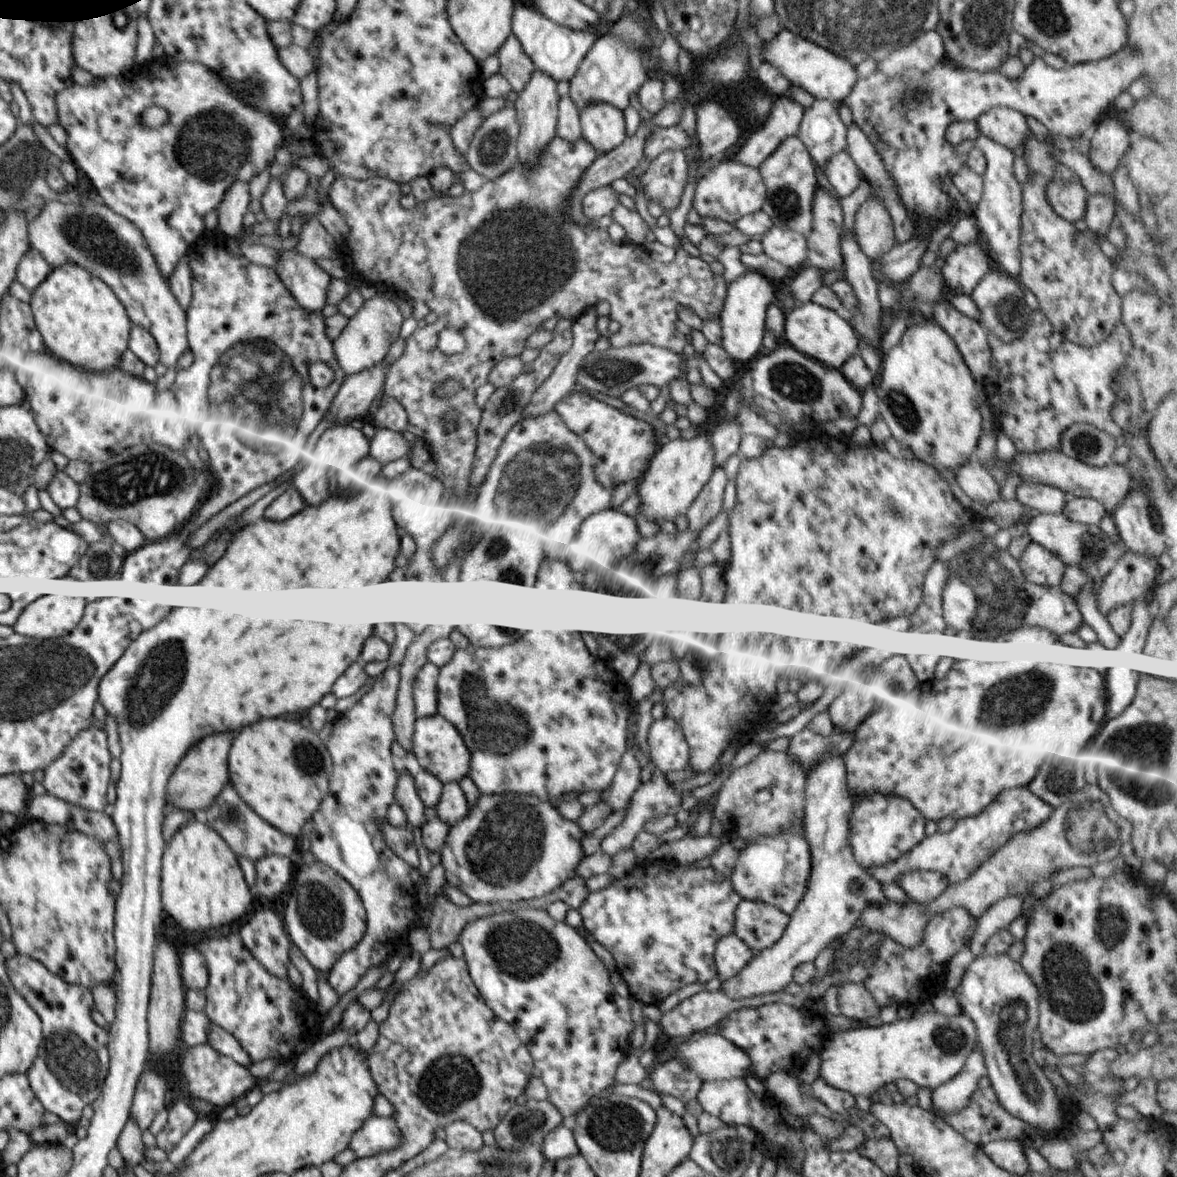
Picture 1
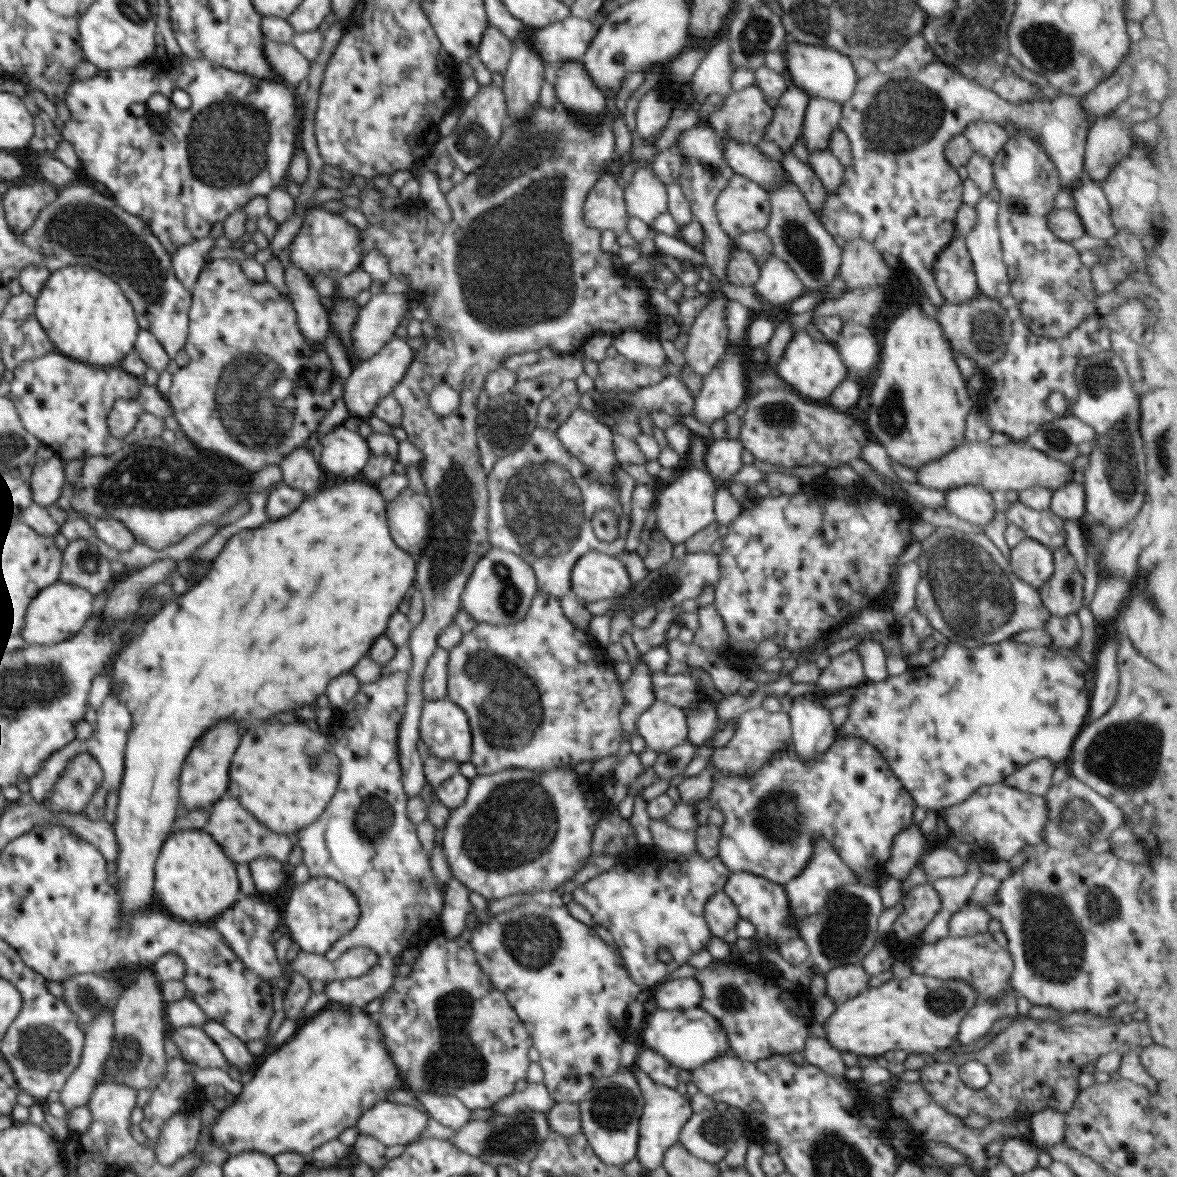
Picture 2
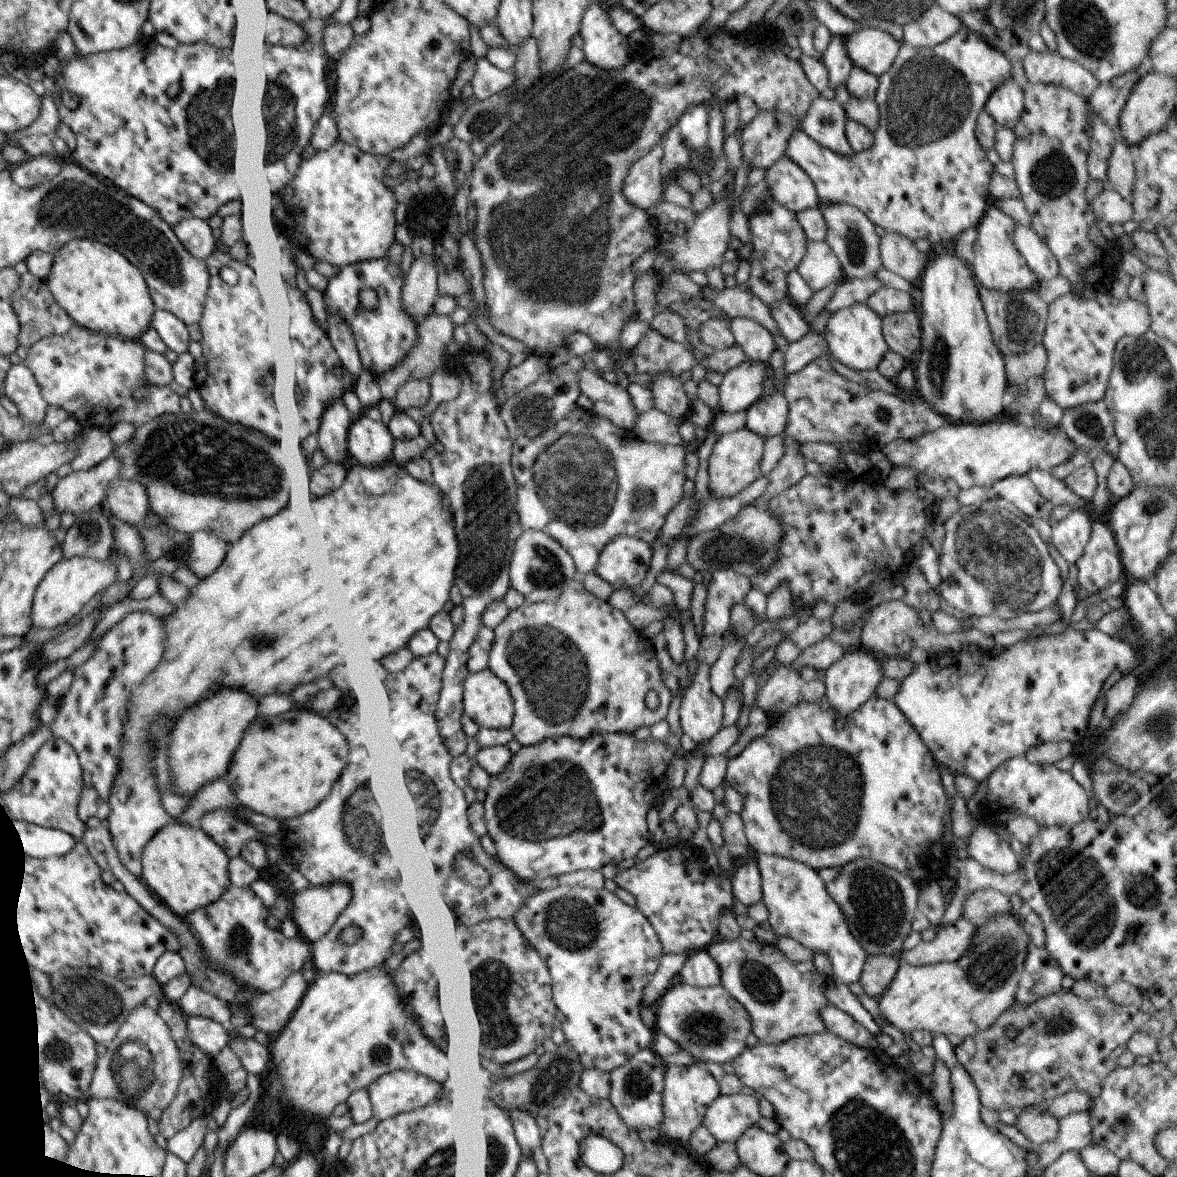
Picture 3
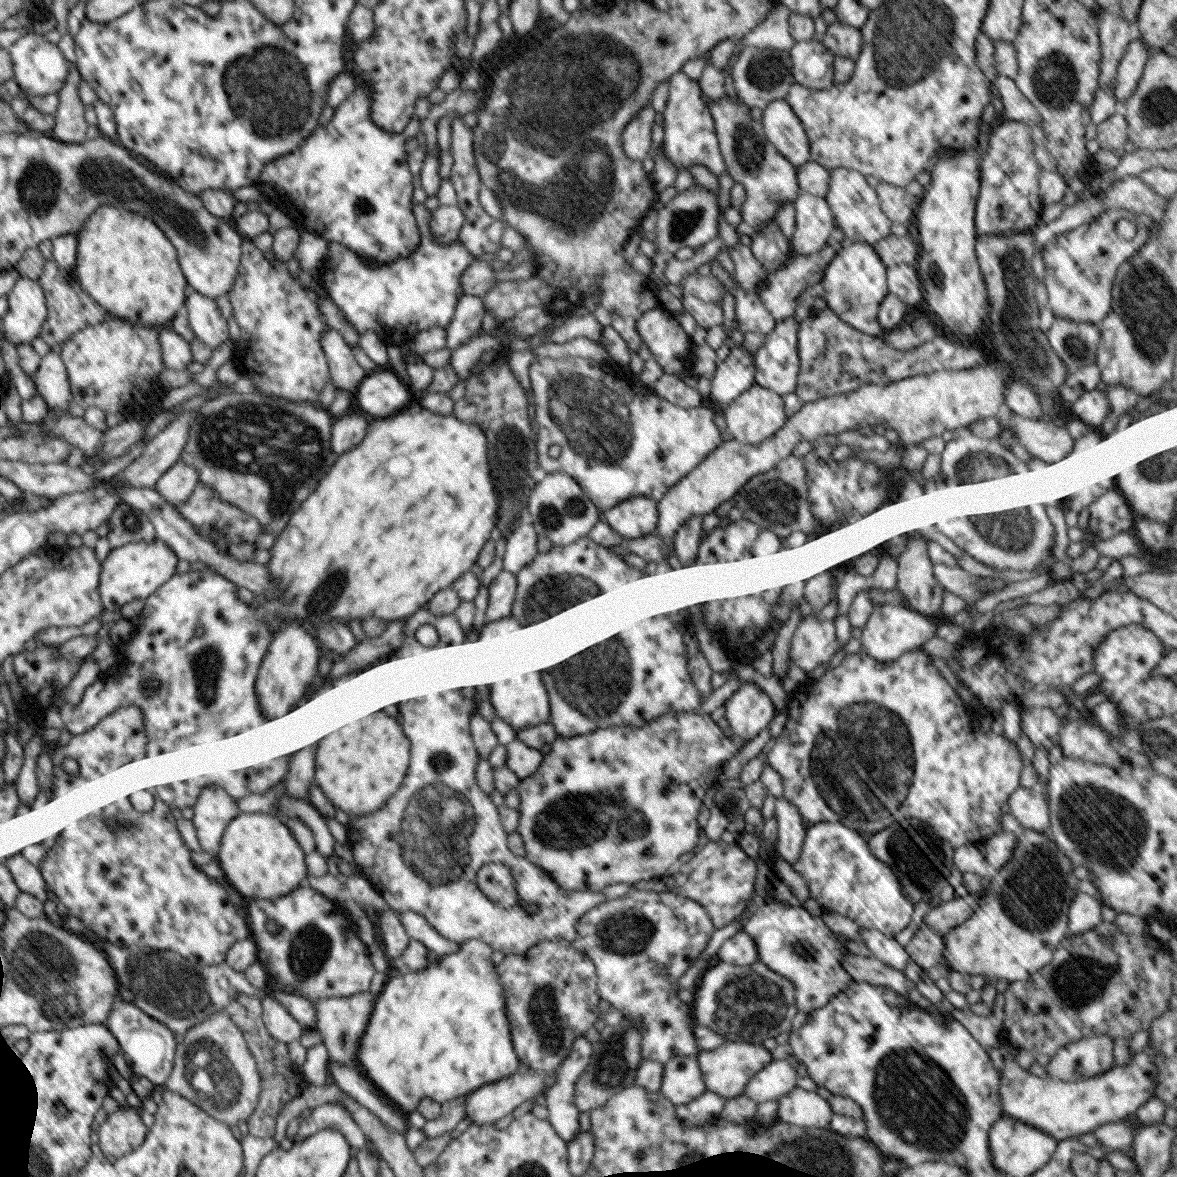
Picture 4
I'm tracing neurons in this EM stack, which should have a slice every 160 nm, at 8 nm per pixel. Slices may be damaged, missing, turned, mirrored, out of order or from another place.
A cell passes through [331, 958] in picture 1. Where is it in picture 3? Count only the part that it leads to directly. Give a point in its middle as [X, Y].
[316, 908]

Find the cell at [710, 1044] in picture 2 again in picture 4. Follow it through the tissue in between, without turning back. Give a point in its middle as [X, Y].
[749, 1006]

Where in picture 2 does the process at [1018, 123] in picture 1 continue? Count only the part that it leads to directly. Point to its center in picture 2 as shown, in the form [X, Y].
[987, 139]

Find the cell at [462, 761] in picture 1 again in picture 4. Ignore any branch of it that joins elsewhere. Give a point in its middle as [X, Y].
[518, 692]

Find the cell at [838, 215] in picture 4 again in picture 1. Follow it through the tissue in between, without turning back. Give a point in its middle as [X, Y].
[790, 176]

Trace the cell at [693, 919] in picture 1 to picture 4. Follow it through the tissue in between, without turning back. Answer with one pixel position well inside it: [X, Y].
[717, 876]

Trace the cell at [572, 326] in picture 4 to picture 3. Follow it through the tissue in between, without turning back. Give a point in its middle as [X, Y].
[613, 402]

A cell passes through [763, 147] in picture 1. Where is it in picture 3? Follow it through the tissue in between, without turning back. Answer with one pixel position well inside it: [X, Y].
[835, 58]

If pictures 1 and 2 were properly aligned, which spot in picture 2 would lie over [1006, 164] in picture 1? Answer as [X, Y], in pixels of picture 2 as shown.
[1005, 186]

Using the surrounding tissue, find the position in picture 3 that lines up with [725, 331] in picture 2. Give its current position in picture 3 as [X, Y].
[772, 306]

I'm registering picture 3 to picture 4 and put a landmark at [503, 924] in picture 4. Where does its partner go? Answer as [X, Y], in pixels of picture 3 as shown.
[461, 905]

